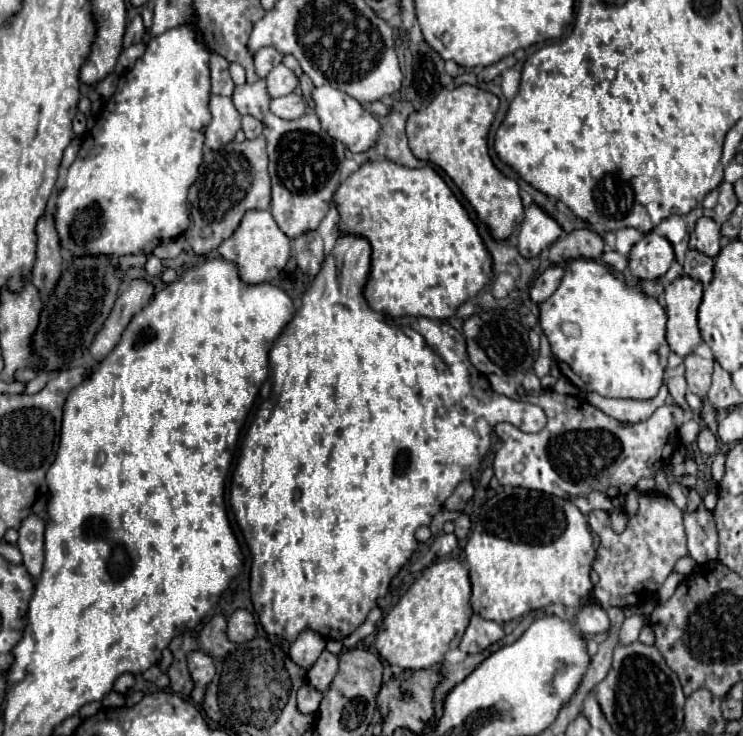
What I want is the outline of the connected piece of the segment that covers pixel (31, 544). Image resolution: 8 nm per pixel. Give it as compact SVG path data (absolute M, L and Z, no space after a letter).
M35 515L27 517L19 527L17 547L23 553L23 565L27 567L33 579L39 579L43 567L43 533L45 523Z

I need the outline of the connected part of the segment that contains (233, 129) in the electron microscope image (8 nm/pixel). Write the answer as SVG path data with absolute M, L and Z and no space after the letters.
M211 95L209 109L213 121L205 131L205 145L211 149L221 149L241 129L241 115L233 107L231 97L221 97L221 95Z

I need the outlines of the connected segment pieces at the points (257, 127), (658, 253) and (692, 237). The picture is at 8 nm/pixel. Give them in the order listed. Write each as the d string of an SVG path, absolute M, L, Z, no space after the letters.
M245 115L245 117L243 117L243 131L245 131L245 137L247 137L247 139L255 139L255 137L261 135L261 131L263 131L263 123L257 121L255 117Z
M649 231L633 245L629 253L629 269L637 279L657 279L667 273L673 259L675 253L671 243L655 231Z
M699 217L695 223L693 233L689 234L689 247L697 249L709 257L717 257L719 255L719 225L711 219L711 217Z

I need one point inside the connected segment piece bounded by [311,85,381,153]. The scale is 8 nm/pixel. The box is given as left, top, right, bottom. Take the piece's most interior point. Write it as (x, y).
(342, 117)

